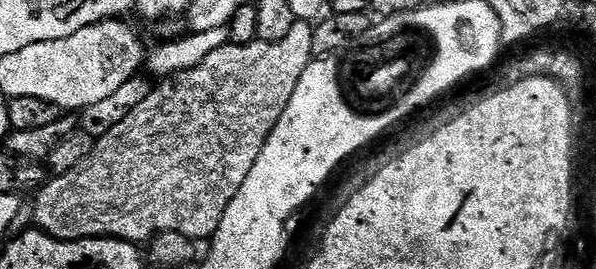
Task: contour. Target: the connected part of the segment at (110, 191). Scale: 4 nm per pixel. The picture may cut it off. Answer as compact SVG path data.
M297 21L287 37L279 41L263 41L257 39L251 43L224 43L219 49L207 53L199 65L191 69L176 71L175 74L162 78L161 83L150 95L145 95L102 139L98 138L93 144L93 152L87 156L74 171L65 175L50 178L36 192L37 204L33 207L33 219L38 228L45 234L56 239L75 241L76 239L123 239L134 245L144 244L152 240L160 231L174 231L183 233L188 239L200 241L208 240L219 229L219 221L223 221L223 213L227 213L227 205L235 201L235 193L243 189L243 181L247 181L247 173L255 169L255 161L259 161L259 153L263 153L263 145L271 137L275 125L279 125L279 117L283 117L283 109L287 109L287 101L295 94L295 85L299 85L299 77L307 69L309 63L314 62L313 50L314 24L309 21Z

